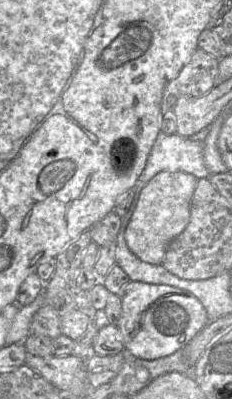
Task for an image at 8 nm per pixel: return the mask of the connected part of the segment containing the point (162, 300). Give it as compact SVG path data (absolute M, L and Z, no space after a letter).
M130 280L121 294L121 303L122 310L117 327L122 334L124 351L141 359L154 360L175 353L185 347L209 323L205 308L193 294L170 285Z

